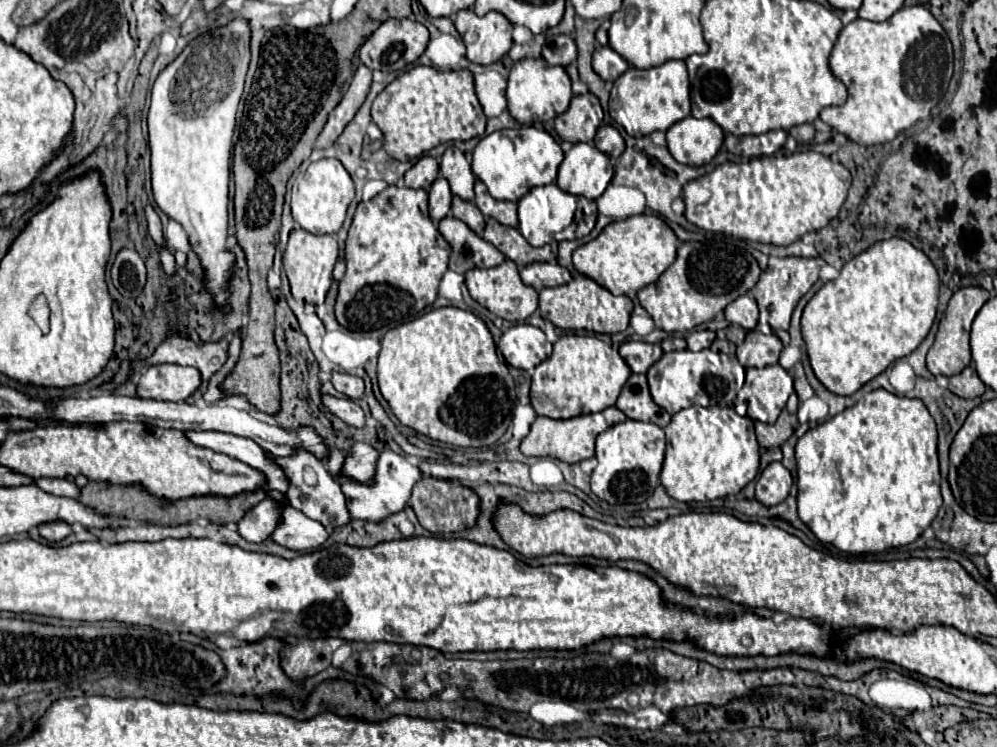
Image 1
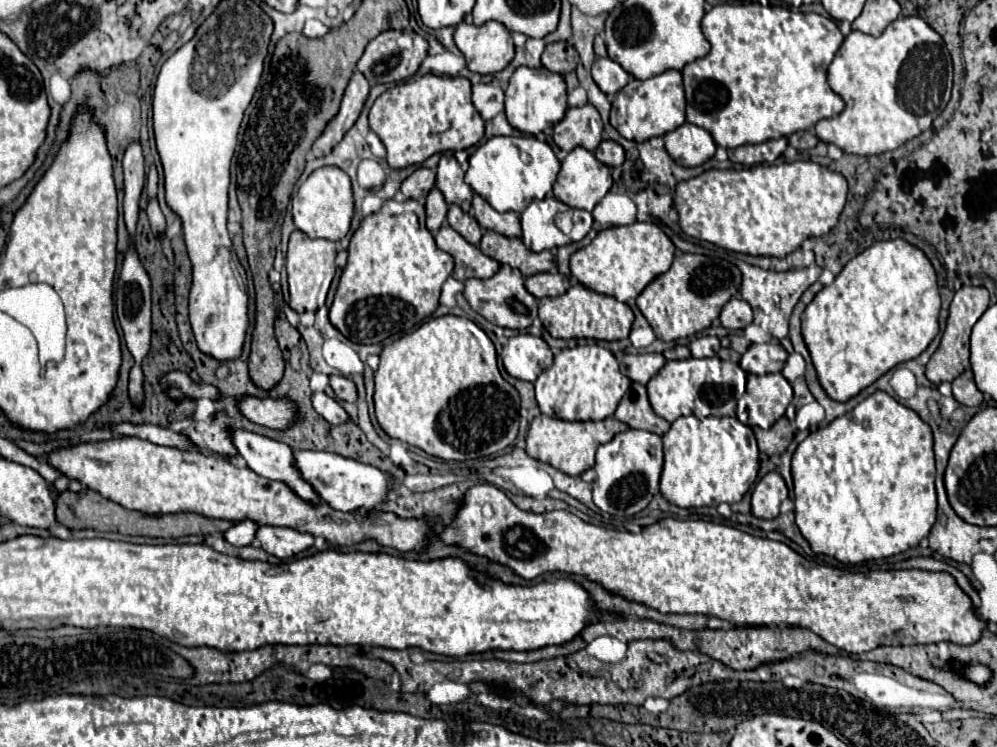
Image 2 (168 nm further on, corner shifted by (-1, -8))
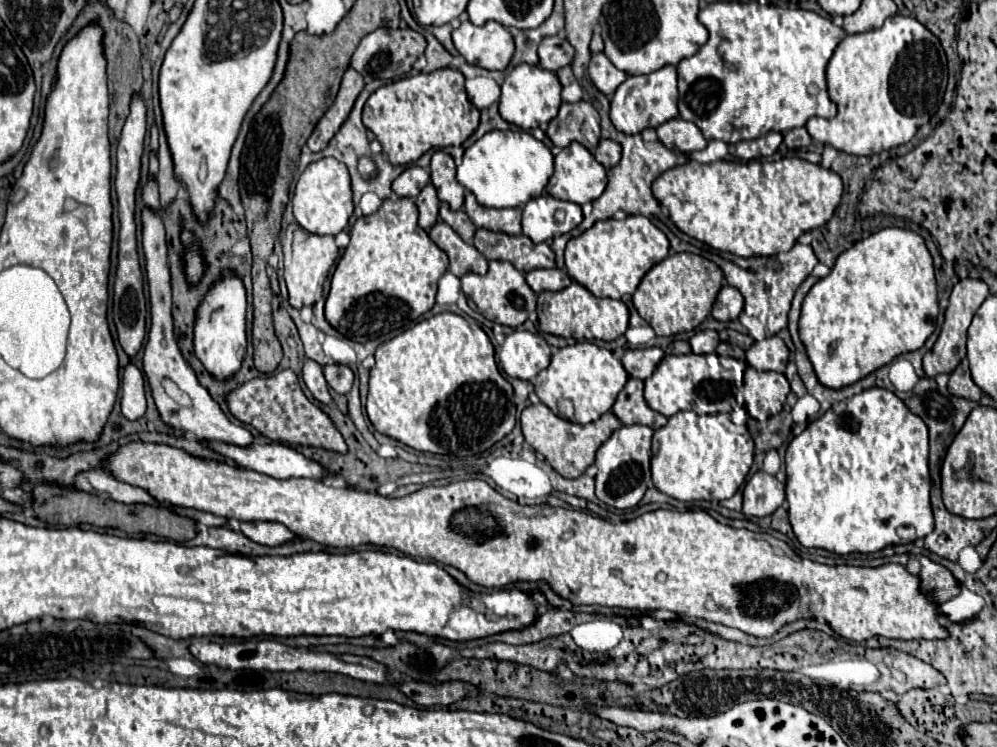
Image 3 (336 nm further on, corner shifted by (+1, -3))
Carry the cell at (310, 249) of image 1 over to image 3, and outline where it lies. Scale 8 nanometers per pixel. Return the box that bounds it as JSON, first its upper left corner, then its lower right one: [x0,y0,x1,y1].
[282,222,338,308]

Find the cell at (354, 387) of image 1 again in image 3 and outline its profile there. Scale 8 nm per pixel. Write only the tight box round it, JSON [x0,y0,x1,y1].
[322,364,354,394]

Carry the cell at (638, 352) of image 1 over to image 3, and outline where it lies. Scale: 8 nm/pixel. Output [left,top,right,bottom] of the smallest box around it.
[622,346,664,380]

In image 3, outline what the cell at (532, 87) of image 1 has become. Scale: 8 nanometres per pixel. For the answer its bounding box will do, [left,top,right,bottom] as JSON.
[498,64,562,130]

